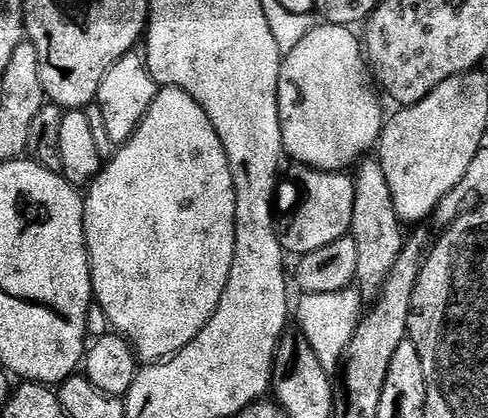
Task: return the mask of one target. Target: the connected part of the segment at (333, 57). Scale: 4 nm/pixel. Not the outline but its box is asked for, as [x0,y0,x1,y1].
[278,22,384,172]

